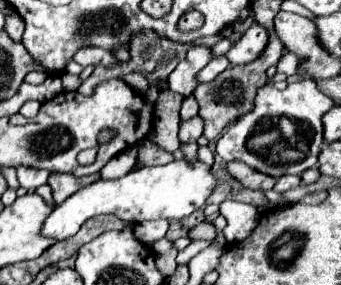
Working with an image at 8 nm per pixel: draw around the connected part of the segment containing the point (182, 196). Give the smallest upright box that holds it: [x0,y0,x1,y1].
[44,160,216,240]

